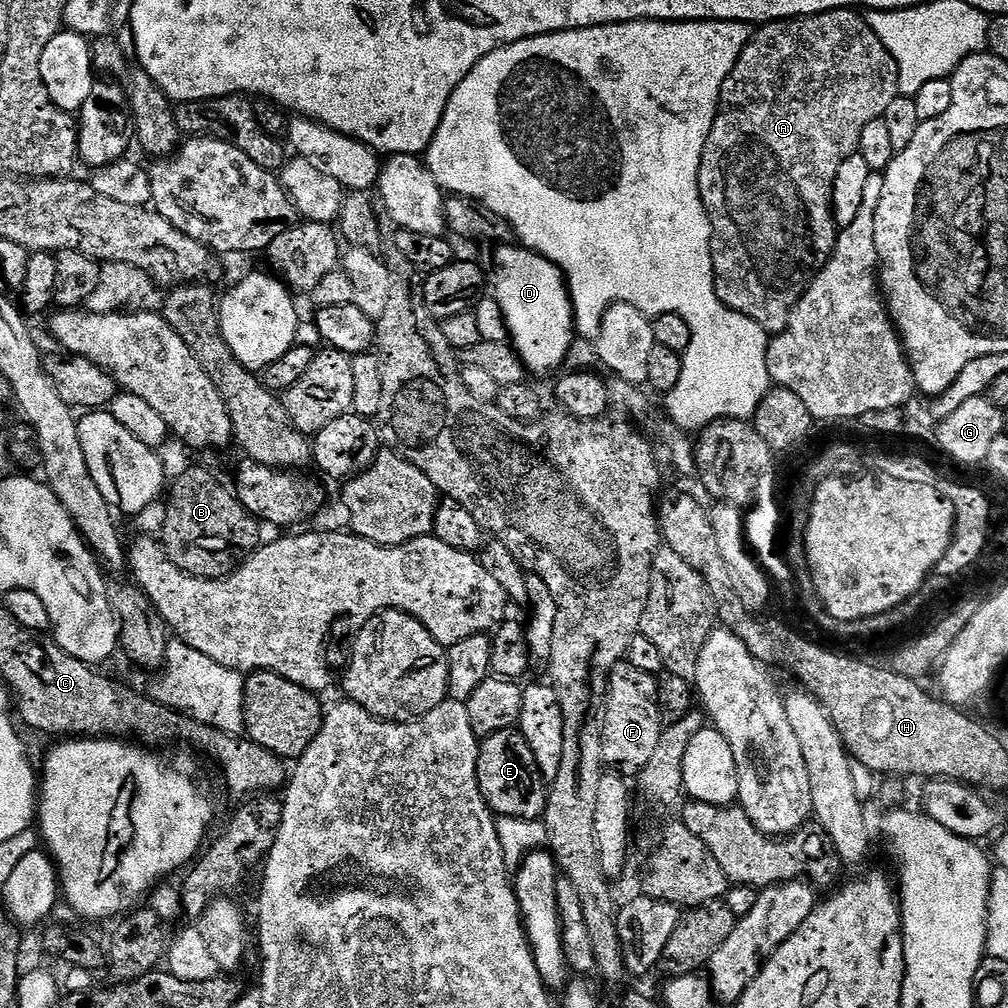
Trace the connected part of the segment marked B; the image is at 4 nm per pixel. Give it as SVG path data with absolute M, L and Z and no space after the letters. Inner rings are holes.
M188 468L173 484L171 481L167 496L162 547L168 560L186 574L201 576L203 580L222 580L261 547L261 521L240 505L229 485L227 488L216 481L214 473L204 468Z

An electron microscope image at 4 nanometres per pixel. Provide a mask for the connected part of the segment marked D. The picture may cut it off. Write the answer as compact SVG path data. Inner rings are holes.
M509 242L499 245L496 256L496 273L491 273L490 288L505 318L507 335L510 343L520 355L520 361L529 373L536 376L548 376L551 372L559 373L568 351L572 348L572 340L577 339L576 319L572 313L572 299L568 296L568 283L564 281L564 273L558 265L550 262L546 257L538 255L530 248L521 247L520 256L515 256L517 245Z

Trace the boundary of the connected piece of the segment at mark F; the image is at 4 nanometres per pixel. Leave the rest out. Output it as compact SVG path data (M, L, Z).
M626 662L612 667L602 730L602 758L605 765L616 764L615 771L625 778L639 777L660 741L662 721L656 681L657 677L646 674L646 670L638 670L638 666Z

